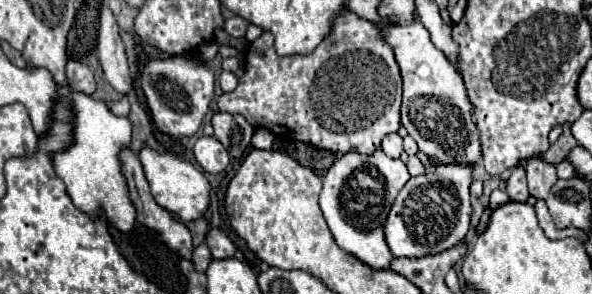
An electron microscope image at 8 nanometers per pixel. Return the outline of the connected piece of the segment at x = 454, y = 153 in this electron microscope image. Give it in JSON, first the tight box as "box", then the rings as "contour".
{"box":[381,20,481,166],"contour":[[[417,20],[409,26],[383,26],[381,34],[393,48],[403,76],[401,124],[415,138],[419,150],[437,162],[465,162],[473,166],[481,158],[481,142],[473,122],[473,104],[457,68],[437,50],[425,26]]]}

